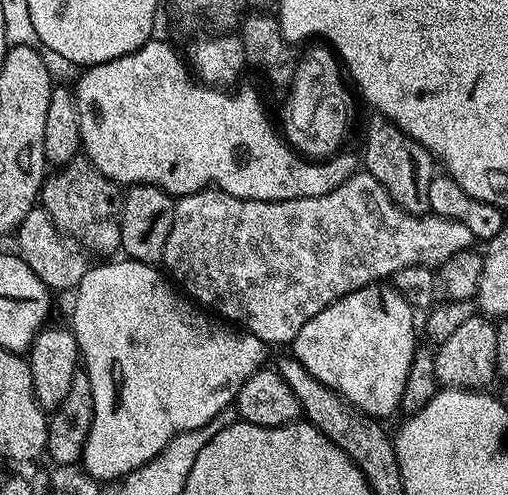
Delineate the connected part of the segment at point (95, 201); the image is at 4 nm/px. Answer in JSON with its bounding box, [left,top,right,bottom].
[41,157,123,257]

